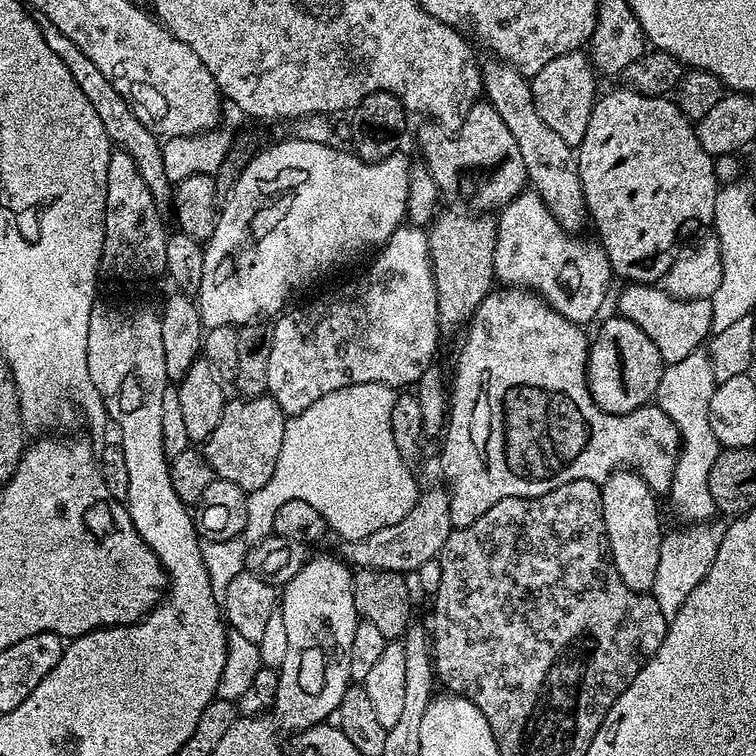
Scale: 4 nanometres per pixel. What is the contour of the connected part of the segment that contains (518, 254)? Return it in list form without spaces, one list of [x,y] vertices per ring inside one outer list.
[[[525,190],[516,196],[511,203],[499,209],[498,219],[496,220],[496,245],[494,246],[494,270],[496,280],[501,285],[509,289],[531,290],[540,299],[547,302],[550,307],[562,306],[564,298],[558,298],[558,274],[566,274],[568,266],[574,262],[574,248],[572,241],[574,238],[564,231],[559,222],[553,218],[548,207],[542,202],[542,198],[534,190]]]

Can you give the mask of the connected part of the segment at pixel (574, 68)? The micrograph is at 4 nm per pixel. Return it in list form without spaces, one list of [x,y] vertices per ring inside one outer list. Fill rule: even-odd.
[[[583,51],[567,52],[554,62],[546,62],[538,74],[531,77],[532,97],[540,109],[542,122],[554,130],[574,150],[579,149],[582,138],[586,134],[586,126],[592,117],[592,108],[596,105],[598,73],[592,67],[592,61]]]

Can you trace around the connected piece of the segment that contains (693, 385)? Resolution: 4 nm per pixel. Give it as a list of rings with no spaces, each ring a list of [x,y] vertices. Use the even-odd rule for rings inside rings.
[[[697,350],[682,358],[682,362],[669,364],[660,375],[660,384],[656,387],[655,403],[671,418],[680,432],[682,447],[676,462],[676,473],[672,479],[670,499],[676,512],[684,522],[708,522],[717,515],[716,504],[710,498],[710,466],[714,466],[714,458],[722,451],[714,438],[714,430],[710,430],[710,398],[716,388],[717,380],[712,374],[708,361],[708,353]]]

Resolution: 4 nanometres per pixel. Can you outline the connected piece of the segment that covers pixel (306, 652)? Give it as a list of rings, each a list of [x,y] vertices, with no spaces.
[[[320,556],[317,560],[316,557],[310,558],[298,574],[290,578],[288,584],[282,588],[282,599],[279,601],[278,610],[282,614],[282,622],[286,622],[290,647],[286,649],[286,662],[282,662],[278,669],[274,701],[276,701],[277,722],[284,728],[292,728],[290,730],[301,730],[325,723],[326,718],[331,717],[342,702],[342,694],[346,694],[352,680],[350,658],[358,623],[352,589],[354,572],[343,559],[340,560],[335,560],[332,556]]]

